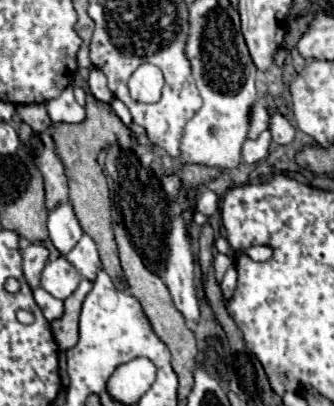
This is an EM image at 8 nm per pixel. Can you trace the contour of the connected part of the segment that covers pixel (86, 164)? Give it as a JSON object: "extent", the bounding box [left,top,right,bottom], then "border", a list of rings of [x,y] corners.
{"extent":[53,98,127,290],"border":[[[95,98],[87,100],[87,120],[81,124],[59,124],[53,128],[53,140],[57,146],[57,154],[65,166],[65,174],[69,178],[69,202],[81,222],[81,228],[85,234],[89,234],[99,250],[99,258],[103,264],[103,270],[109,274],[117,290],[127,290],[127,282],[123,278],[123,270],[119,266],[119,256],[117,256],[117,244],[113,236],[113,220],[111,220],[111,198],[109,198],[109,186],[107,178],[97,164],[97,154],[107,142],[107,134],[115,134],[115,112],[111,110],[109,104],[99,102]]]}

